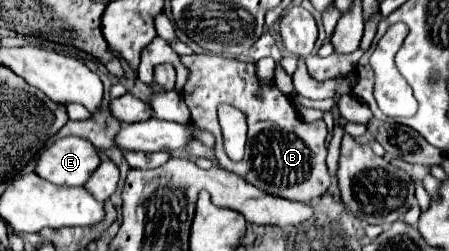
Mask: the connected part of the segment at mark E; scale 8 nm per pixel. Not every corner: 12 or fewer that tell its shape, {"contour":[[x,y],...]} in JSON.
{"contour":[[84,138],[56,140],[36,174],[52,184],[82,186],[98,166]]}

